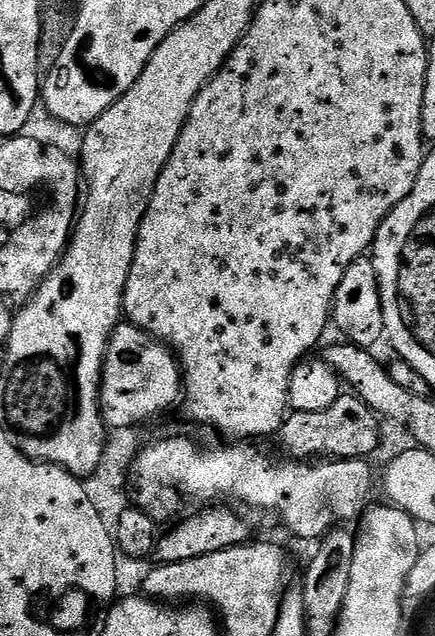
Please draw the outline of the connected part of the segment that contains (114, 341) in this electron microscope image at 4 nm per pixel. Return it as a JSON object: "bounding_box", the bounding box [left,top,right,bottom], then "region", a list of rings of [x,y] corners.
{"bounding_box":[100,323,182,429],"region":[[[121,323],[110,335],[104,356],[104,374],[100,377],[100,407],[108,429],[140,427],[143,421],[164,413],[182,397],[182,366],[175,353],[154,335],[142,331],[134,324]]]}

